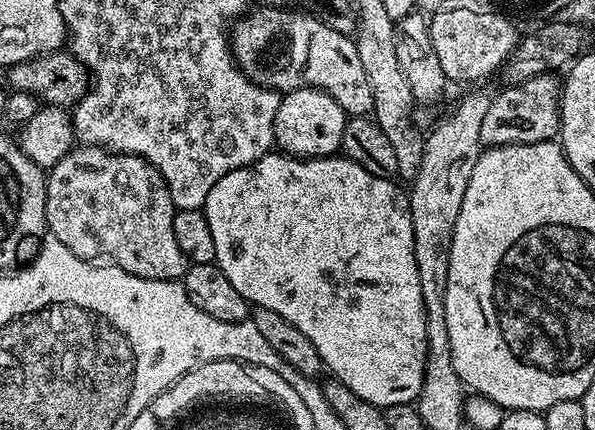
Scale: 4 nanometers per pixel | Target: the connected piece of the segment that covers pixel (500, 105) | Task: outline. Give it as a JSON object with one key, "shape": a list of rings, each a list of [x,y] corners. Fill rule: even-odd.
{"shape":[[[552,73],[540,74],[526,82],[506,85],[506,90],[489,99],[483,128],[479,128],[482,147],[514,146],[548,142],[558,137],[561,129],[561,87]]]}

